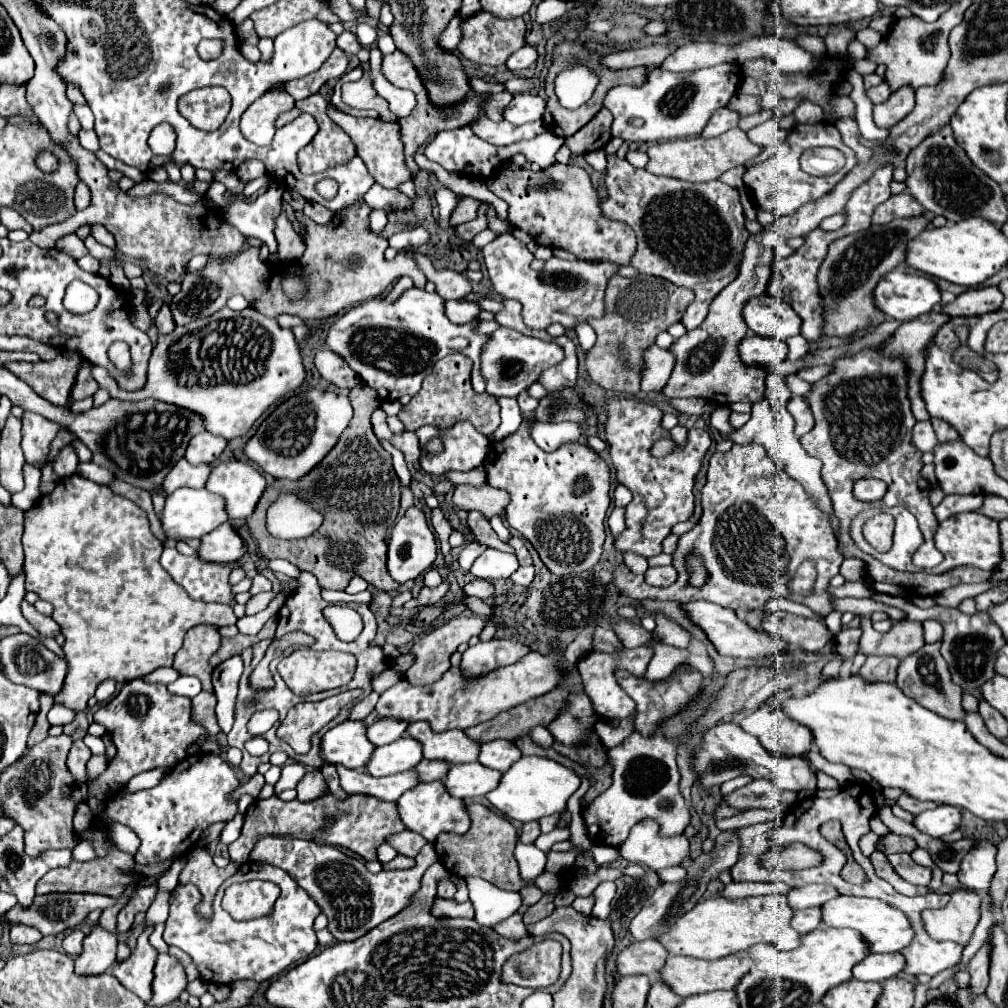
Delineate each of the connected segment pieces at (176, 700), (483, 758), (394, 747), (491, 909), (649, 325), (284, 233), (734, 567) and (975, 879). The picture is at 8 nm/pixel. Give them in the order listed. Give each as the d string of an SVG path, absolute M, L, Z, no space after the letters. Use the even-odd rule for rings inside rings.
M138 678L126 682L116 698L94 712L94 722L106 726L112 736L118 754L108 768L88 782L88 796L98 800L108 800L116 794L128 780L150 768L174 768L186 758L186 748L194 744L206 730L190 720L192 700L174 696L164 684L146 684Z
M492 740L492 742L486 742L482 746L478 762L486 768L506 772L510 768L510 764L516 762L520 756L522 754L520 754L520 750L516 748L514 742L510 742L510 740Z
M402 736L400 740L392 742L392 744L378 746L372 752L372 760L368 760L366 770L370 776L380 778L380 776L410 770L420 760L422 760L422 746L414 738Z
M466 878L466 884L470 892L470 902L476 910L476 920L482 926L492 928L522 906L519 893L494 888L482 878Z
M638 274L634 278L612 276L606 288L606 314L600 320L590 320L592 328L598 334L594 348L586 356L586 370L592 382L616 394L634 398L640 392L642 374L638 368L644 368L642 364L644 350L654 344L660 332L680 322L684 308L692 300L694 294L690 290L678 288L668 280L656 276L646 276L646 274ZM624 362L628 362L632 368L624 366Z
M282 212L276 218L276 228L274 228L274 236L278 240L278 256L284 264L288 262L296 262L302 252L304 252L304 242L300 240L298 232L294 230L292 222L286 218L286 214Z
M734 444L728 452L714 452L708 460L708 472L706 472L706 484L702 488L702 502L704 502L704 510L702 510L702 518L698 520L698 524L680 536L678 546L672 554L674 558L674 568L678 570L678 578L674 584L670 584L668 588L654 588L648 586L644 582L642 574L634 574L624 562L616 564L614 572L612 572L612 582L616 584L616 590L632 600L674 600L674 602L692 602L696 598L714 602L718 606L724 608L732 608L734 612L748 612L748 610L764 610L764 604L776 596L788 596L792 598L792 594L786 590L786 584L790 580L790 576L794 574L794 570L800 566L800 562L804 562L806 558L814 558L818 564L818 578L816 578L816 590L812 596L808 598L798 598L800 602L804 602L806 606L810 606L814 612L818 614L830 614L834 612L834 596L828 592L830 588L830 578L838 574L838 568L844 560L844 556L840 556L838 552L838 542L832 534L830 522L828 518L812 504L812 500L806 496L804 488L792 480L782 466L778 466L766 452L766 448L762 444ZM690 550L698 552L704 558L704 564L710 572L710 578L706 582L704 588L692 588L688 584L688 574L684 568L684 554L688 554ZM776 578L784 578L782 582L778 582Z
M978 840L976 848L972 848L968 856L964 856L958 870L958 880L960 884L980 892L990 888L994 872L996 872L996 846L988 840Z

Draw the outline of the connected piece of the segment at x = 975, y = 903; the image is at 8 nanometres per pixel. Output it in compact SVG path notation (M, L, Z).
M954 892L942 910L928 910L922 916L924 930L934 940L954 940L966 946L980 920L980 896L972 892Z

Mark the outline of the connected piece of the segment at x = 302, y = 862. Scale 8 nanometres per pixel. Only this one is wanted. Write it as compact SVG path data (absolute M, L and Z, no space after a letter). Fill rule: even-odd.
M260 838L250 852L250 860L260 860L278 868L284 868L300 888L316 900L322 914L328 918L328 930L338 942L352 942L362 938L366 932L382 924L384 920L398 914L408 906L408 898L418 890L422 874L438 862L434 844L426 844L416 856L416 866L408 870L390 870L372 874L364 862L340 852L328 844L316 844L298 838Z

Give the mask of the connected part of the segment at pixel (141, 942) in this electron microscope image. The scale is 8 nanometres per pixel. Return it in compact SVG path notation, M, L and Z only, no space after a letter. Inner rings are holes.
M146 928L138 938L136 950L126 960L114 962L110 968L110 972L120 980L120 984L130 992L134 992L138 998L142 998L144 1002L150 1000L152 996L152 990L150 990L150 984L154 978L152 968L158 956L158 952L148 942L150 932L152 928Z

